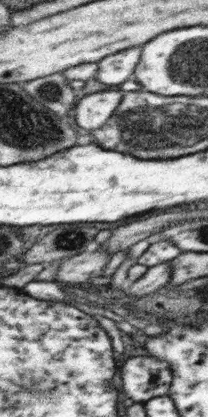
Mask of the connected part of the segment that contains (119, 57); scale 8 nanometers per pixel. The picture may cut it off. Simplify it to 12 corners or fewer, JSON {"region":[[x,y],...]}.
{"region":[[142,47],[104,57],[95,79],[120,85],[132,79]]}

